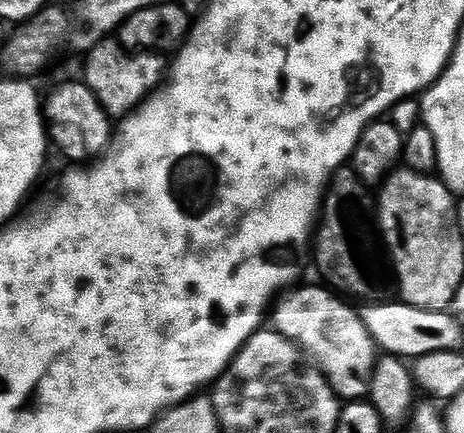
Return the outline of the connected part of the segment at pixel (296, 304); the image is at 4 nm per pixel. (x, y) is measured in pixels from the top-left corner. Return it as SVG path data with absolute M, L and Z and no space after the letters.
M325 287L297 288L290 290L295 292L287 291L287 296L275 306L273 331L279 332L284 339L290 340L299 348L307 361L330 383L335 396L346 402L363 399L370 391L370 374L376 363L376 345L362 324L359 313L352 312L346 305L341 304L344 302Z

